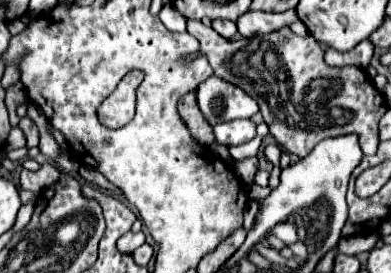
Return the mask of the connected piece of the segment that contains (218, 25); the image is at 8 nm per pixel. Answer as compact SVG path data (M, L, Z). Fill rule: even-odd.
M214 19L214 21L212 21L212 29L214 29L216 33L220 33L222 37L226 37L226 39L236 37L236 31L238 31L234 21L224 21L224 19Z

